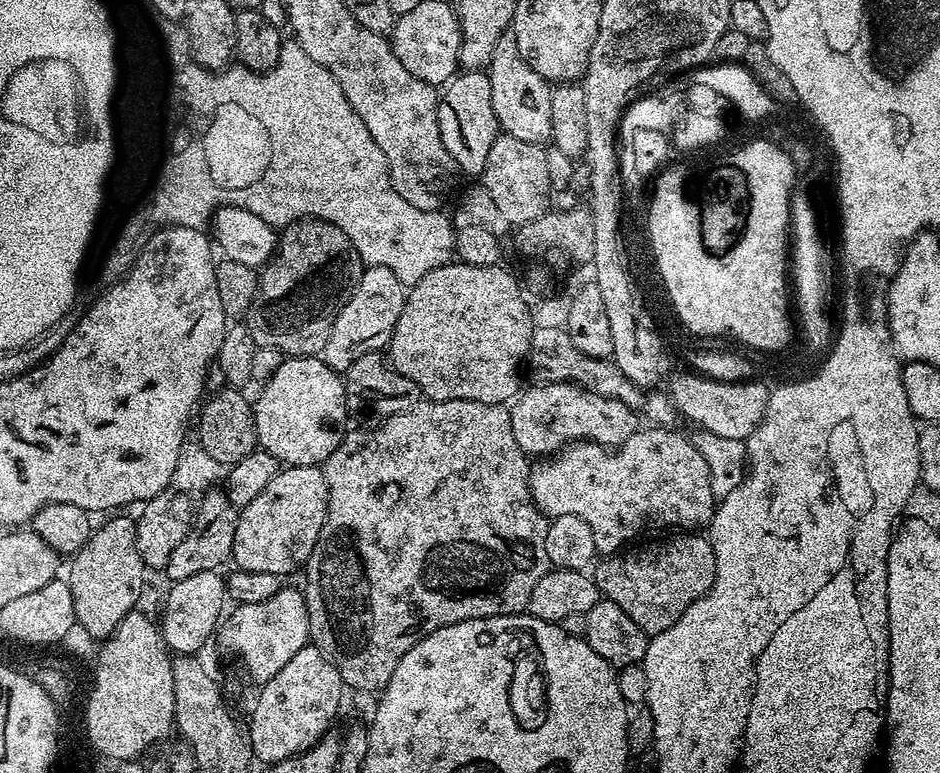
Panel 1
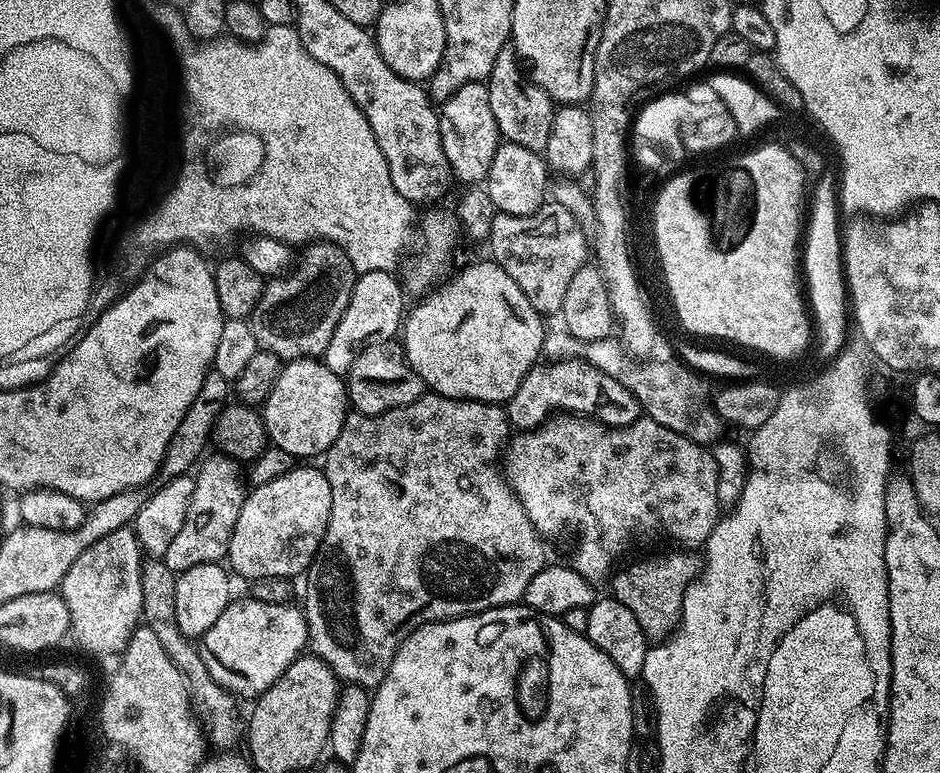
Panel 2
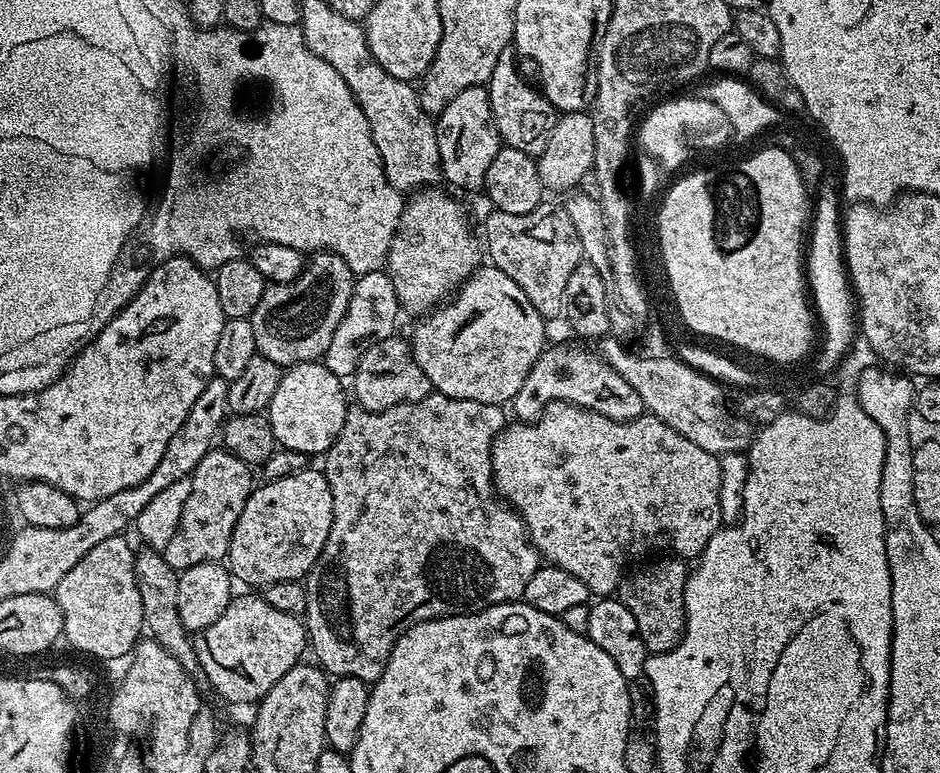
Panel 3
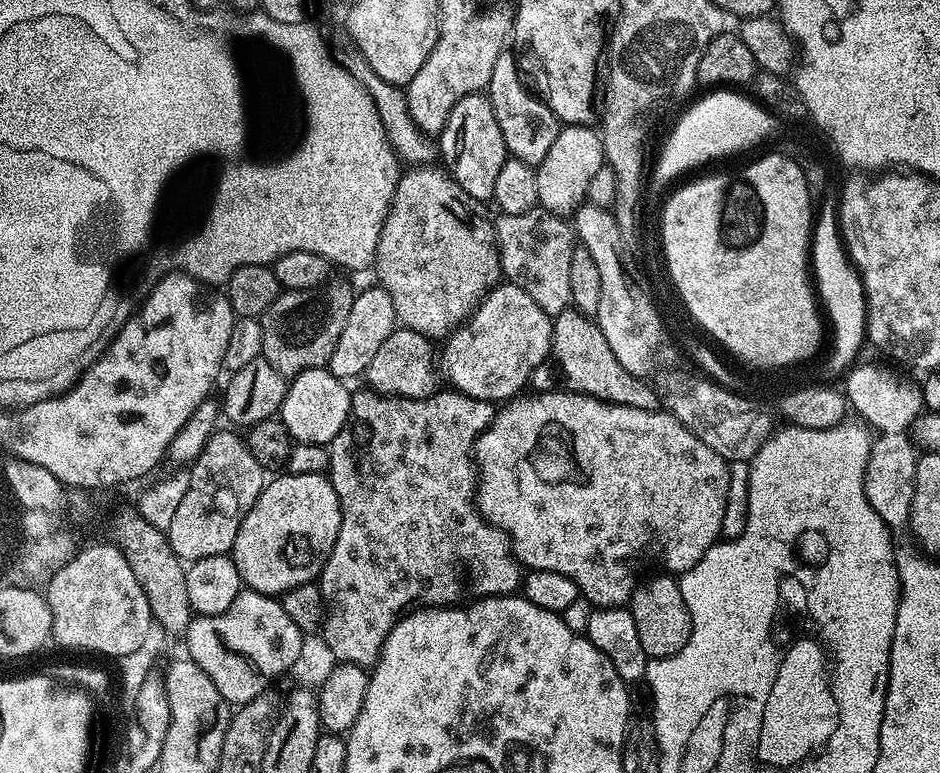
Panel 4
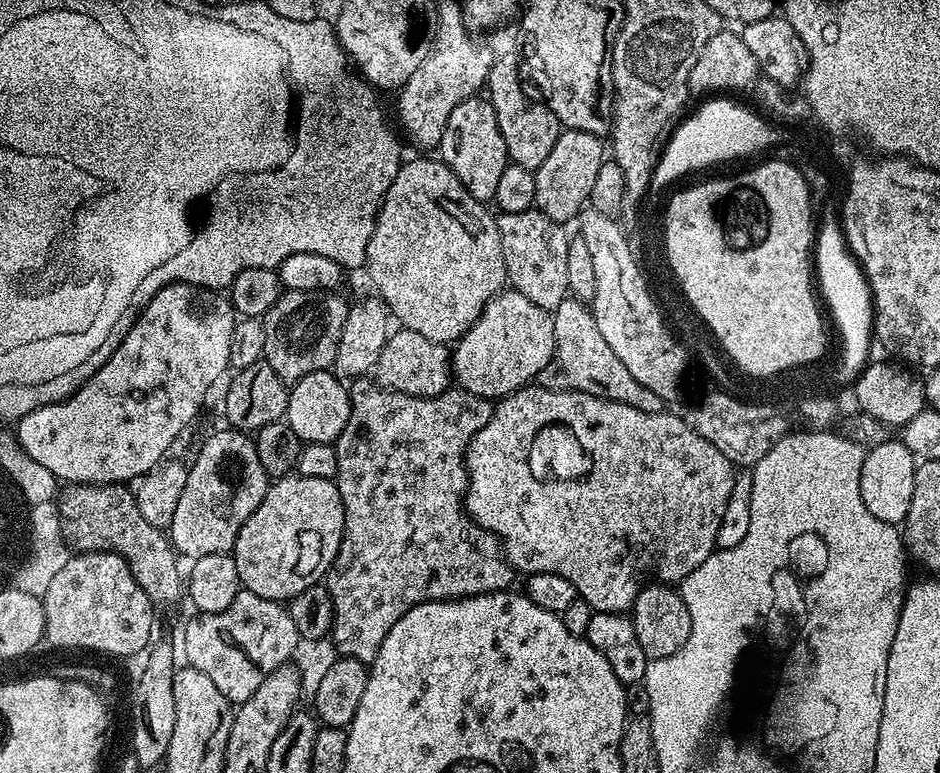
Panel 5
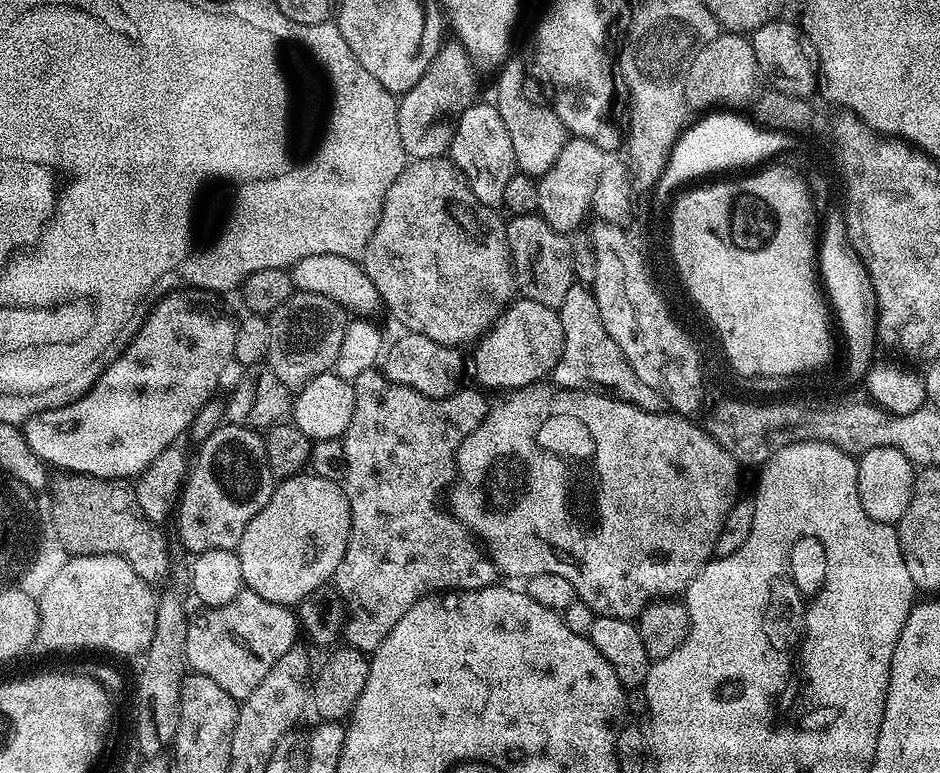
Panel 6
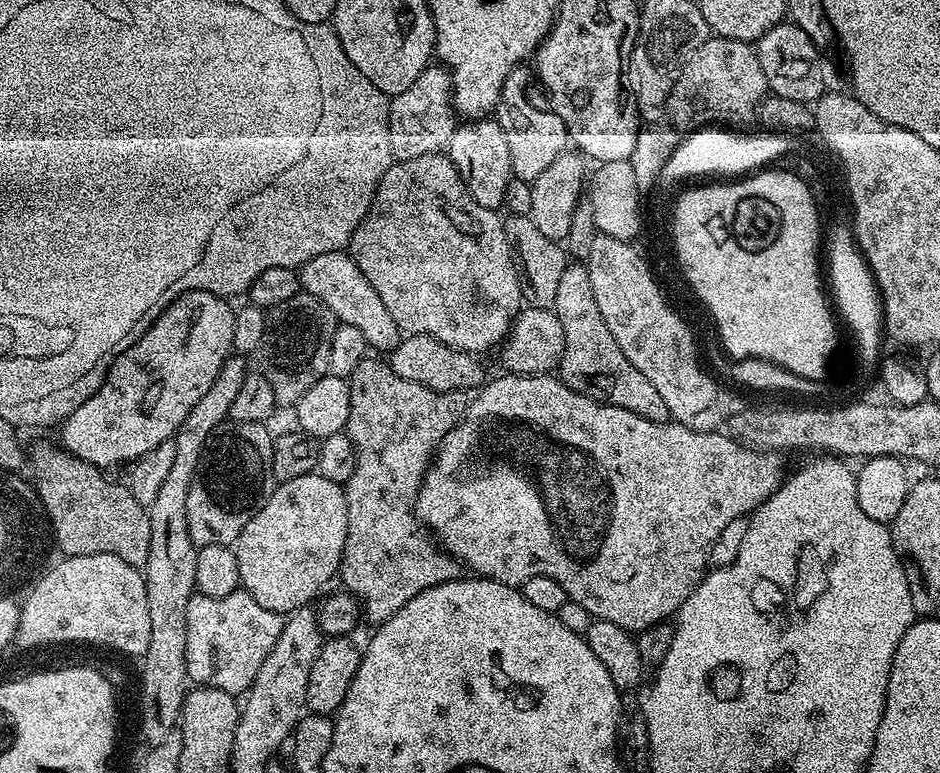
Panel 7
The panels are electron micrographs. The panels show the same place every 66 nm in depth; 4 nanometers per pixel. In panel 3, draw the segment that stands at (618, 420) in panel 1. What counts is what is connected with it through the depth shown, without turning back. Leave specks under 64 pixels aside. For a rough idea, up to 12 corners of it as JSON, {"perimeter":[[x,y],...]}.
{"perimeter":[[545,347],[510,412],[537,420],[577,404],[611,420],[646,409],[638,390],[588,348]]}

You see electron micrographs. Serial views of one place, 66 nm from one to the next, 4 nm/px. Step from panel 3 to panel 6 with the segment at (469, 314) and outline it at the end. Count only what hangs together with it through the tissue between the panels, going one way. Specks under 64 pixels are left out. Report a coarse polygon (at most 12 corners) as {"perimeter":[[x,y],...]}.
{"perimeter":[[513,299],[480,337],[470,368],[481,389],[551,377],[560,313]]}

